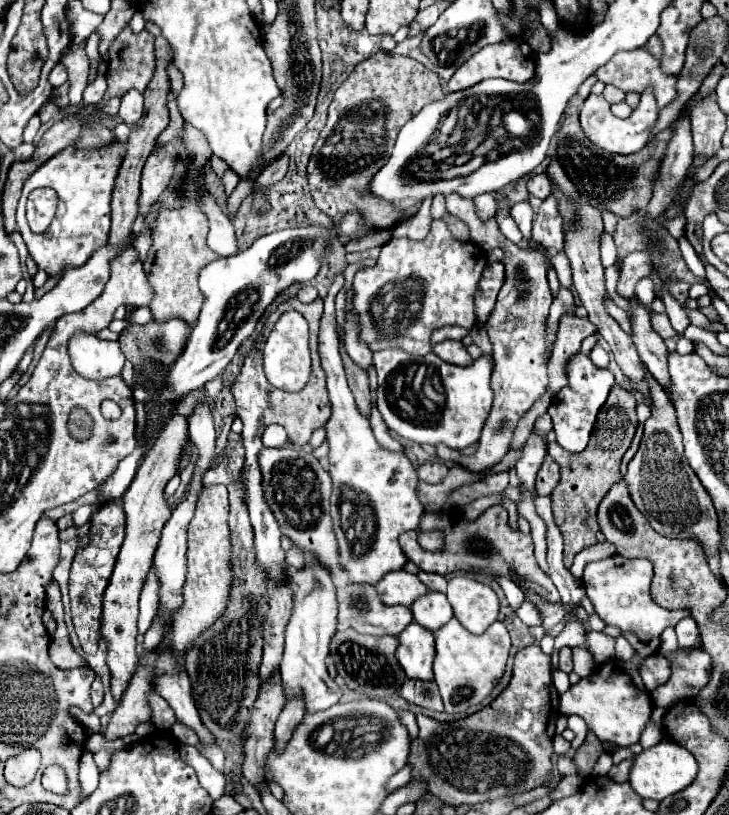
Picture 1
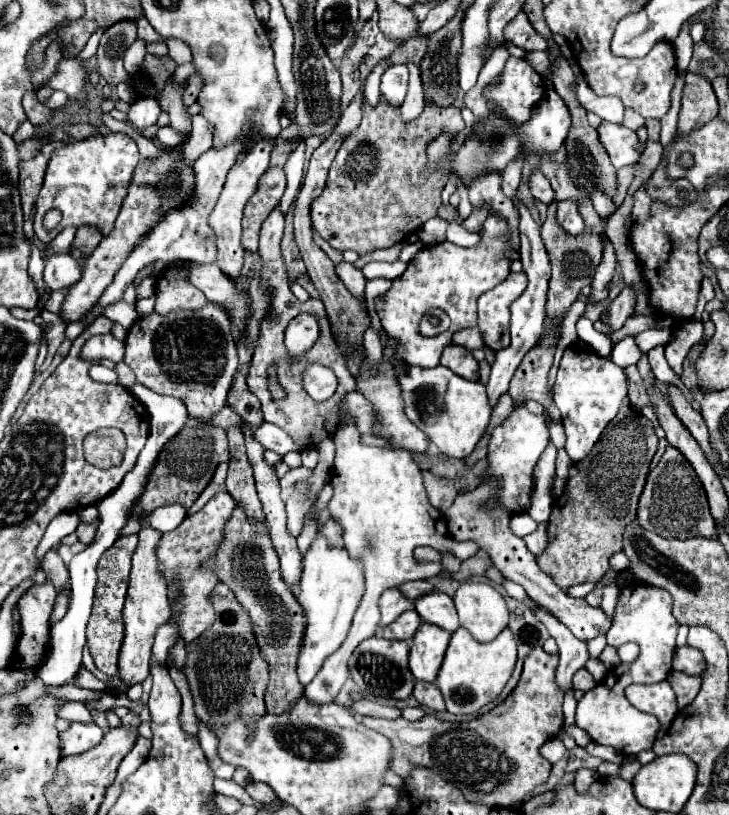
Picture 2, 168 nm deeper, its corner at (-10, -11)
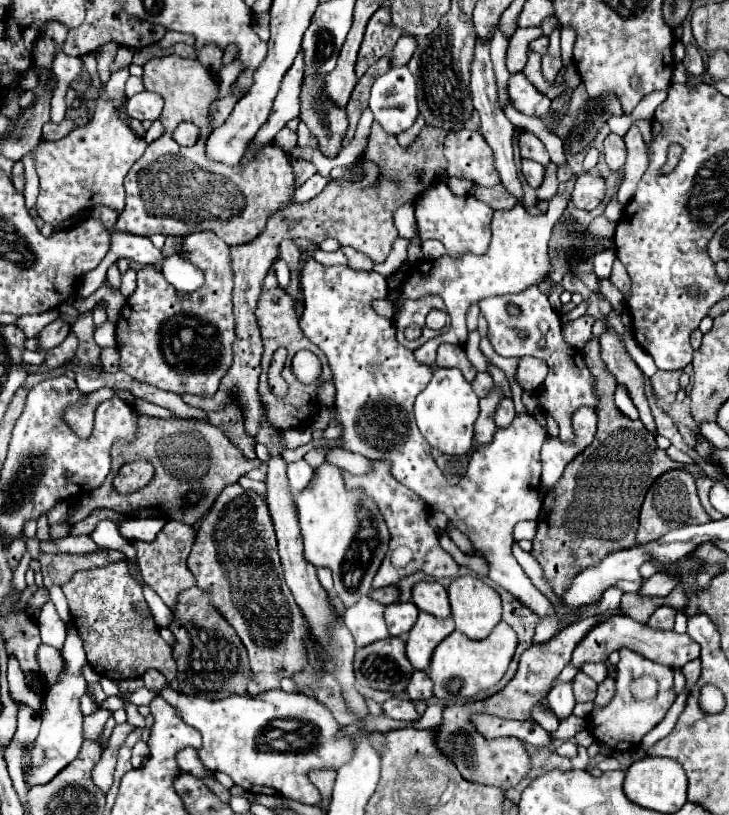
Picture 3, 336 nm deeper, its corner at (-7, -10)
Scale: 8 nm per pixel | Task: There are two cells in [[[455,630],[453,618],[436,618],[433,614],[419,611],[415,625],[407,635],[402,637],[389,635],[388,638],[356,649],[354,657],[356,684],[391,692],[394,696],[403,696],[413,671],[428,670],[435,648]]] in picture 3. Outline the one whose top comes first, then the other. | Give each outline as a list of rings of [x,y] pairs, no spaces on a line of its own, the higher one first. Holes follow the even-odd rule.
[[[419,611],[415,625],[405,635],[407,658],[416,671],[428,670],[435,648],[455,630],[453,618],[436,618]]]
[[[390,636],[377,640],[369,646],[356,649],[354,657],[354,675],[356,684],[364,687],[376,688],[385,692],[391,692],[394,696],[403,696],[405,687],[416,668],[409,662],[406,654],[405,636]]]

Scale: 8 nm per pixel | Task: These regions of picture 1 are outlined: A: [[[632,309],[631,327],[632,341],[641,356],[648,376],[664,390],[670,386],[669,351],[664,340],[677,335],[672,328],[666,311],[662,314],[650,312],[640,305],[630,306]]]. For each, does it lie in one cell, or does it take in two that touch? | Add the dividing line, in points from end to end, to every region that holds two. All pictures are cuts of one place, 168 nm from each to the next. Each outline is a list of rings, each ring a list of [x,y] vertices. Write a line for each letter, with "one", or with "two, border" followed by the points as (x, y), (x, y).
A: two, border (650, 312), (648, 314), (651, 326), (664, 339)

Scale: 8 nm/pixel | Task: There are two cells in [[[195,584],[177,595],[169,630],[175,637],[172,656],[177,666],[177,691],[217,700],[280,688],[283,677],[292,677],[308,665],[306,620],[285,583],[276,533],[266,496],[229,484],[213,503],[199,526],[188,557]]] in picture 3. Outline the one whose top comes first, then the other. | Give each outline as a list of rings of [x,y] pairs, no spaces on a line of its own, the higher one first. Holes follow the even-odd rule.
[[[238,483],[226,486],[197,530],[188,557],[188,568],[197,588],[210,595],[211,605],[235,629],[245,645],[252,674],[248,695],[257,696],[263,691],[280,688],[283,677],[292,677],[309,667],[305,642],[306,620],[282,575],[276,533],[266,496],[247,492]]]
[[[194,584],[192,588],[177,595],[168,628],[175,637],[172,656],[177,666],[178,692],[209,700],[223,699],[234,694],[248,695],[252,674],[245,645],[241,643],[235,629],[211,605],[208,593]]]

